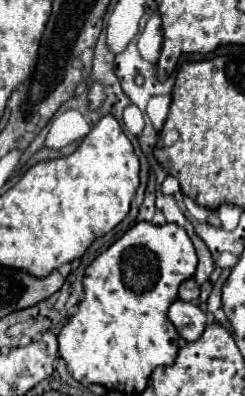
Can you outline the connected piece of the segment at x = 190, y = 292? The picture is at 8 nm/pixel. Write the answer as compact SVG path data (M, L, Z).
M187 279L179 285L179 299L197 301L197 297L199 297L199 285L195 283L195 279Z

